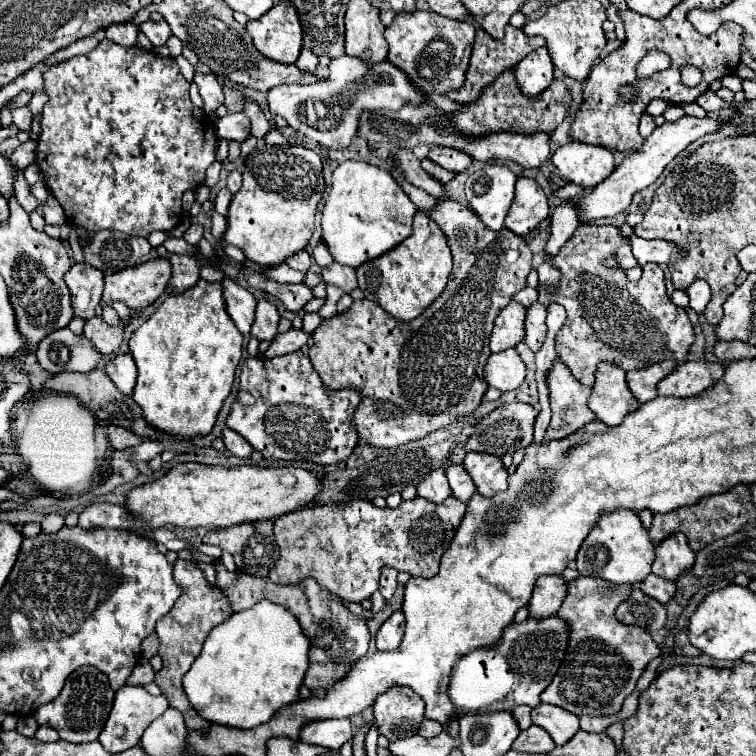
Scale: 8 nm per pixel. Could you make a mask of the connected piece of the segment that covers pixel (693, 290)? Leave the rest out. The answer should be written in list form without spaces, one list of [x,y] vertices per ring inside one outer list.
[[[699,279],[697,283],[691,283],[687,287],[687,295],[689,295],[689,307],[701,315],[711,299],[711,289],[703,279]]]

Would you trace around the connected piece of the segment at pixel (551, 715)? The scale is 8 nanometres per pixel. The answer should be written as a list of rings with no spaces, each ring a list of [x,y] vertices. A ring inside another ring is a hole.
[[[541,703],[533,707],[531,719],[535,725],[543,727],[557,745],[567,743],[577,731],[579,731],[579,717],[569,715],[567,711],[561,711],[559,707],[551,707],[547,703]]]

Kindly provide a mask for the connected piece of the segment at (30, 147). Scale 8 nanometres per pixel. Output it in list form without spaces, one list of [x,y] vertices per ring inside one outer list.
[[[31,139],[23,145],[19,145],[15,149],[15,153],[11,155],[13,165],[19,167],[19,169],[27,169],[33,163],[33,159],[35,159],[35,141],[31,141]]]

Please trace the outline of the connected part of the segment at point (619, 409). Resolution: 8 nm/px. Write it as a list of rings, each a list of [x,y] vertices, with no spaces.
[[[599,363],[595,377],[597,379],[593,385],[593,395],[589,397],[589,407],[599,421],[607,425],[617,425],[627,413],[639,409],[641,403],[633,399],[625,383],[625,371],[621,367]]]

